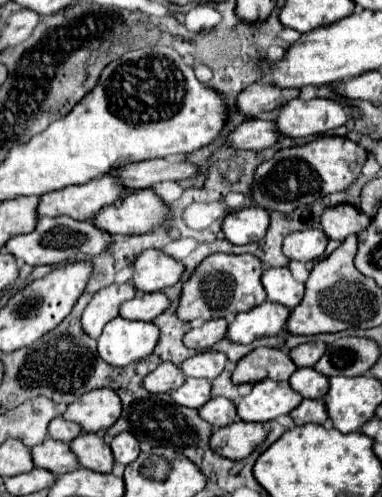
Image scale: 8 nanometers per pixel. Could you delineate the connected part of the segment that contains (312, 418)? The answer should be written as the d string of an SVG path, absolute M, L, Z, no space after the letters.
M303 400L289 416L293 418L293 422L297 426L303 426L309 422L323 424L327 420L327 412L323 408L323 402L319 402L319 400Z

